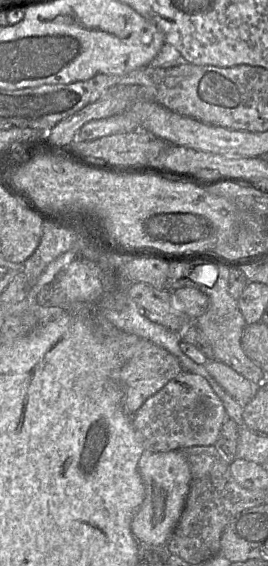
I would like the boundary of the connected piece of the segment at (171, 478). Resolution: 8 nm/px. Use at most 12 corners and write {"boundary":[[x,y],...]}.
{"boundary":[[145,450],[138,542],[167,544],[184,510],[191,471],[181,451]]}

